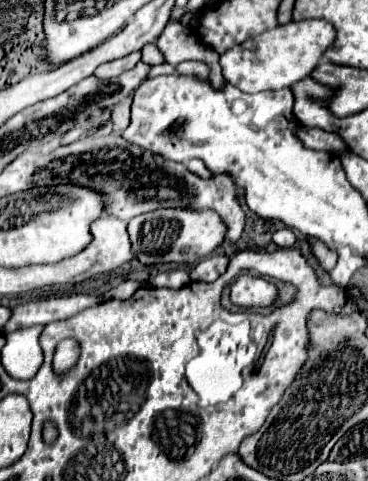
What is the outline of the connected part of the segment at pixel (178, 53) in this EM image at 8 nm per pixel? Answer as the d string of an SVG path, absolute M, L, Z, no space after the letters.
M169 22L165 32L157 38L157 46L161 48L165 60L173 66L181 64L183 60L201 60L211 68L209 82L215 90L221 90L225 86L225 78L221 76L219 66L219 54L215 54L208 46L203 46L195 32L185 30L177 22Z

